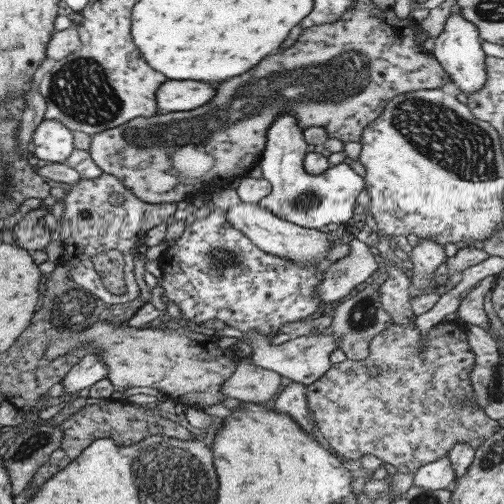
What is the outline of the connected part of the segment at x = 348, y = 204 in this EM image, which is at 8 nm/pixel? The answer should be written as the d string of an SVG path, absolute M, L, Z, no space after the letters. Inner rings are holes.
M279 114L273 124L267 128L265 148L259 154L257 165L261 169L262 177L269 181L270 191L266 197L261 198L259 206L267 209L281 220L293 223L294 225L308 229L323 229L326 224L343 223L351 218L355 198L365 187L364 179L357 175L348 164L338 164L335 170L323 174L309 174L303 168L303 158L307 152L307 144L303 140L303 128L297 126L295 116L291 114Z

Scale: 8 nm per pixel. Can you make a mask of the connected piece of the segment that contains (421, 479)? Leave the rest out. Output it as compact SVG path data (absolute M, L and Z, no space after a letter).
M445 456L415 469L412 484L429 490L445 489L450 487L453 476L451 461Z

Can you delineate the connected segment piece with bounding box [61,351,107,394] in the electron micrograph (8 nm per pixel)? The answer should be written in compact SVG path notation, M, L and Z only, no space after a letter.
M93 351L81 358L66 374L61 378L63 390L61 394L70 394L91 386L97 380L105 378L107 374L105 362Z

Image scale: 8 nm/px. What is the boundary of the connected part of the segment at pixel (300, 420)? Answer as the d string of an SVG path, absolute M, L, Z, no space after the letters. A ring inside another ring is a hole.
M284 381L273 402L274 410L295 420L304 434L311 434L313 428L312 414L305 400L305 386L299 382Z

